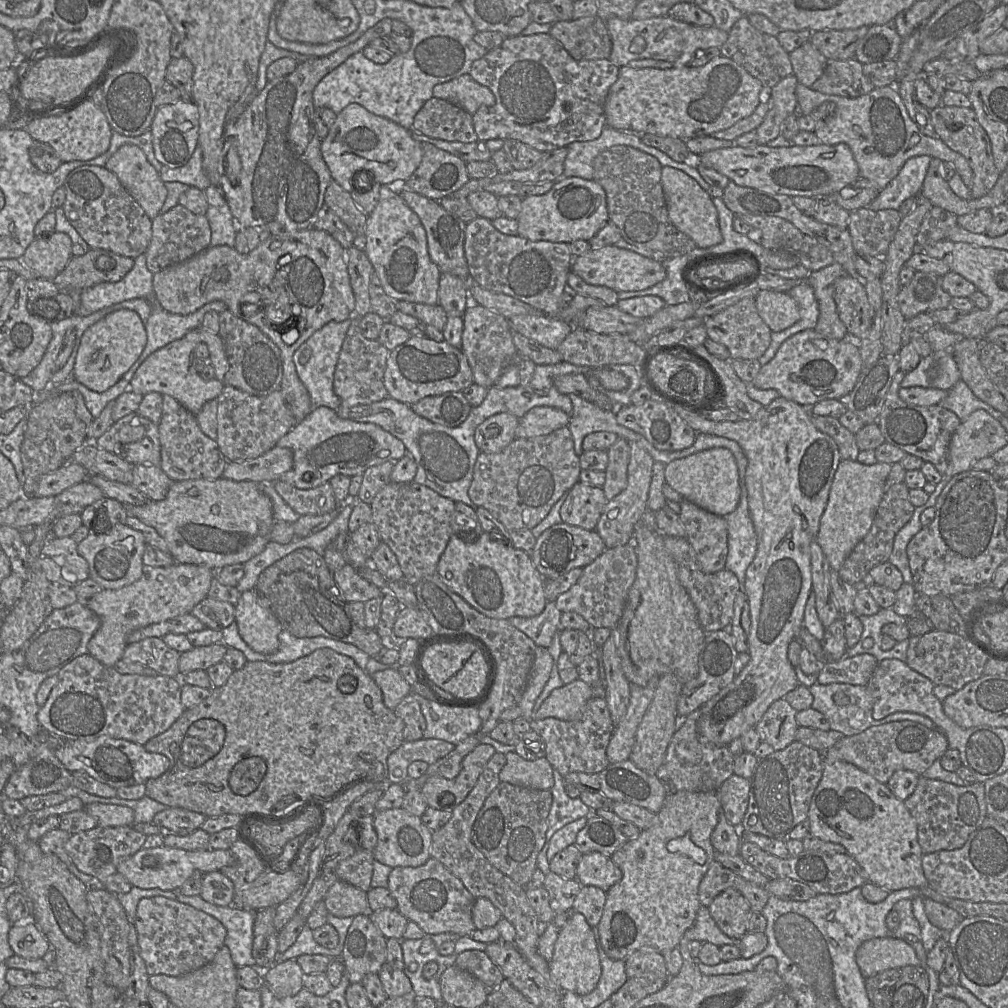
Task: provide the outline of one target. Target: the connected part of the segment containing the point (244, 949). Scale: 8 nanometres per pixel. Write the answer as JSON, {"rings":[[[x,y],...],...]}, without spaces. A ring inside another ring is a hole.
{"rings":[[[177,891],[177,900],[215,917],[226,928],[225,946],[230,950],[237,967],[255,966],[253,957],[253,929],[255,912],[235,905],[218,906],[207,902],[200,895],[188,896]]]}

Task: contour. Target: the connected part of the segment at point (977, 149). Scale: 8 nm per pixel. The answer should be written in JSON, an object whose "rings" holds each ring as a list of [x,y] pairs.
{"rings":[[[939,105],[930,110],[931,120],[938,137],[953,151],[961,154],[973,171],[973,182],[970,188],[972,198],[986,195],[996,184],[999,172],[994,164],[991,141],[980,125],[976,113],[970,107]]]}

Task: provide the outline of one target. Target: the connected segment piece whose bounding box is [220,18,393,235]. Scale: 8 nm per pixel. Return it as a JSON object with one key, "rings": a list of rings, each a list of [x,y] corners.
{"rings":[[[389,18],[382,19],[366,30],[356,41],[329,55],[309,57],[299,62],[291,74],[268,81],[264,89],[254,97],[247,108],[234,121],[226,125],[225,140],[228,144],[233,144],[236,147],[242,170],[237,185],[232,185],[226,175],[222,175],[220,190],[238,228],[261,227],[272,235],[313,228],[319,211],[324,205],[326,189],[333,180],[321,153],[321,140],[317,137],[314,129],[313,91],[324,76],[351,55],[362,52],[370,41],[378,37],[388,36],[392,32],[392,21]]]}

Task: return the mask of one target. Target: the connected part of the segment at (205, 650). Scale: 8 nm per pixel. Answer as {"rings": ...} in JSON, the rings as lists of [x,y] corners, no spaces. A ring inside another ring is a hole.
{"rings":[[[215,643],[208,646],[197,646],[191,650],[180,653],[180,676],[193,670],[207,670],[209,667],[223,661],[227,646],[223,643]]]}

